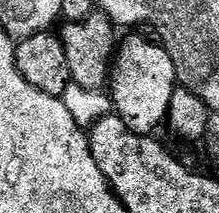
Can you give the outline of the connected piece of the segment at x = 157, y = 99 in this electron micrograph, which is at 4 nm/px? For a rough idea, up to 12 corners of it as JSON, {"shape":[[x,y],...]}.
{"shape":[[130,36],[108,93],[126,129],[154,136],[178,84],[161,43]]}

